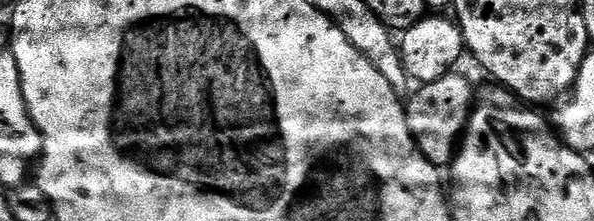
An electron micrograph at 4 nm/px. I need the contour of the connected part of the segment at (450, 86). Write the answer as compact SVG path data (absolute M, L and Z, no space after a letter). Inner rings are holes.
M451 73L440 77L440 81L421 84L409 96L405 104L408 129L428 162L439 169L449 168L454 162L460 140L466 130L466 122L476 102L476 87L473 87L464 76ZM414 95L414 96L413 96Z

